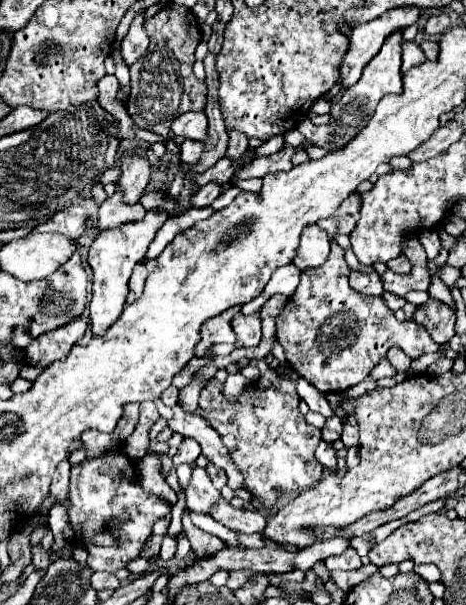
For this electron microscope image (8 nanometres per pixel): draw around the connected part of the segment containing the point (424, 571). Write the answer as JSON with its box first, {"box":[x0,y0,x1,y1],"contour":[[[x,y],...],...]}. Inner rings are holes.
{"box":[413,564,441,583],"contour":[[[434,564],[417,565],[413,571],[429,583],[439,581],[441,578],[441,572]]]}

